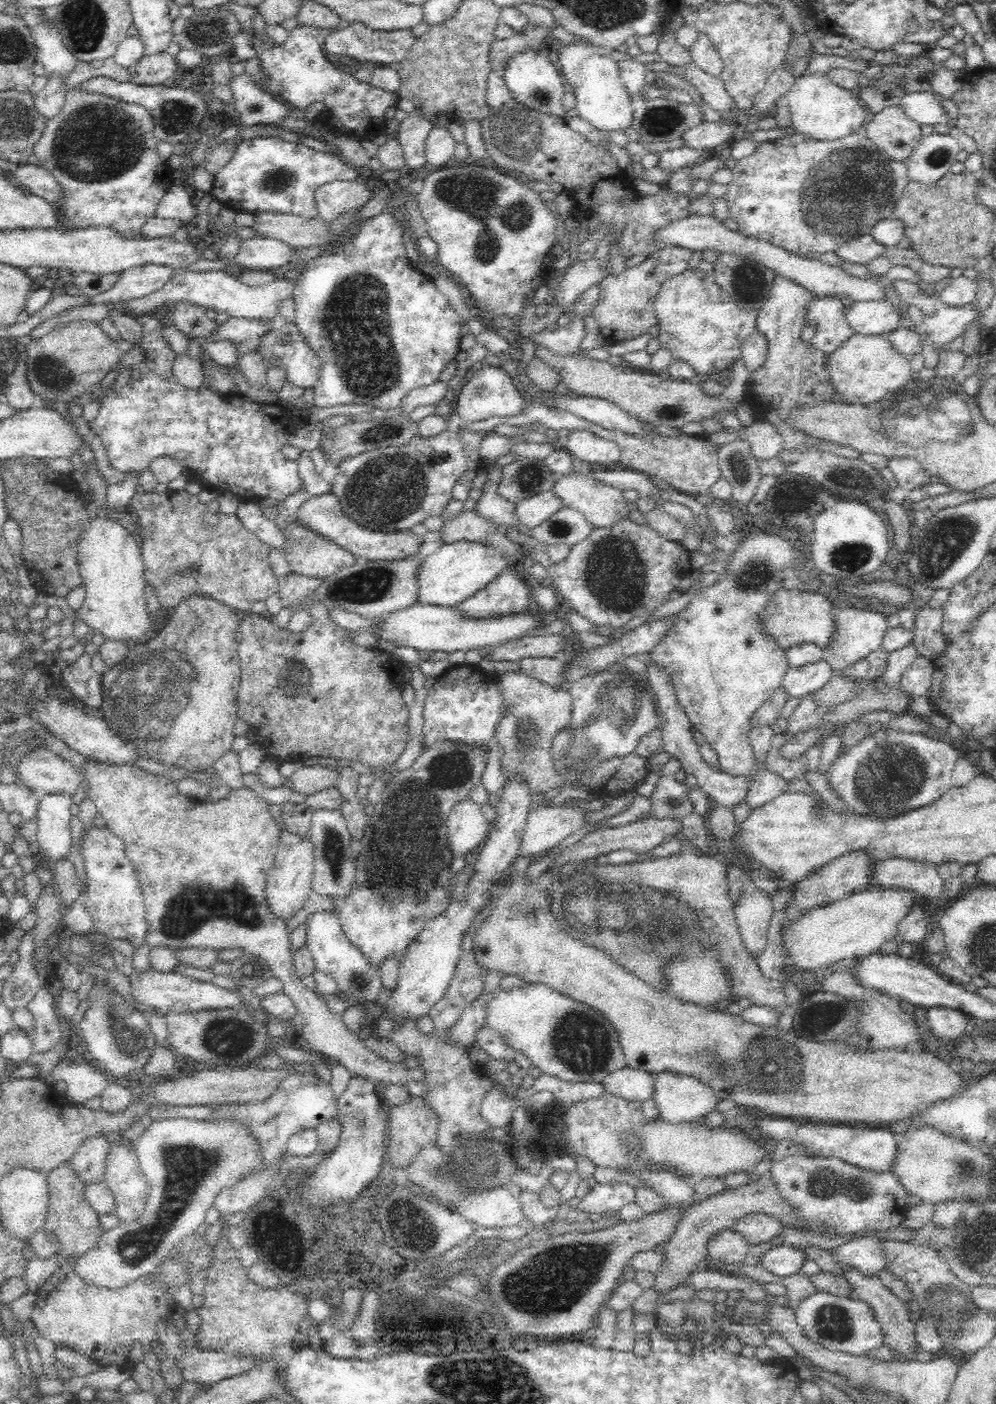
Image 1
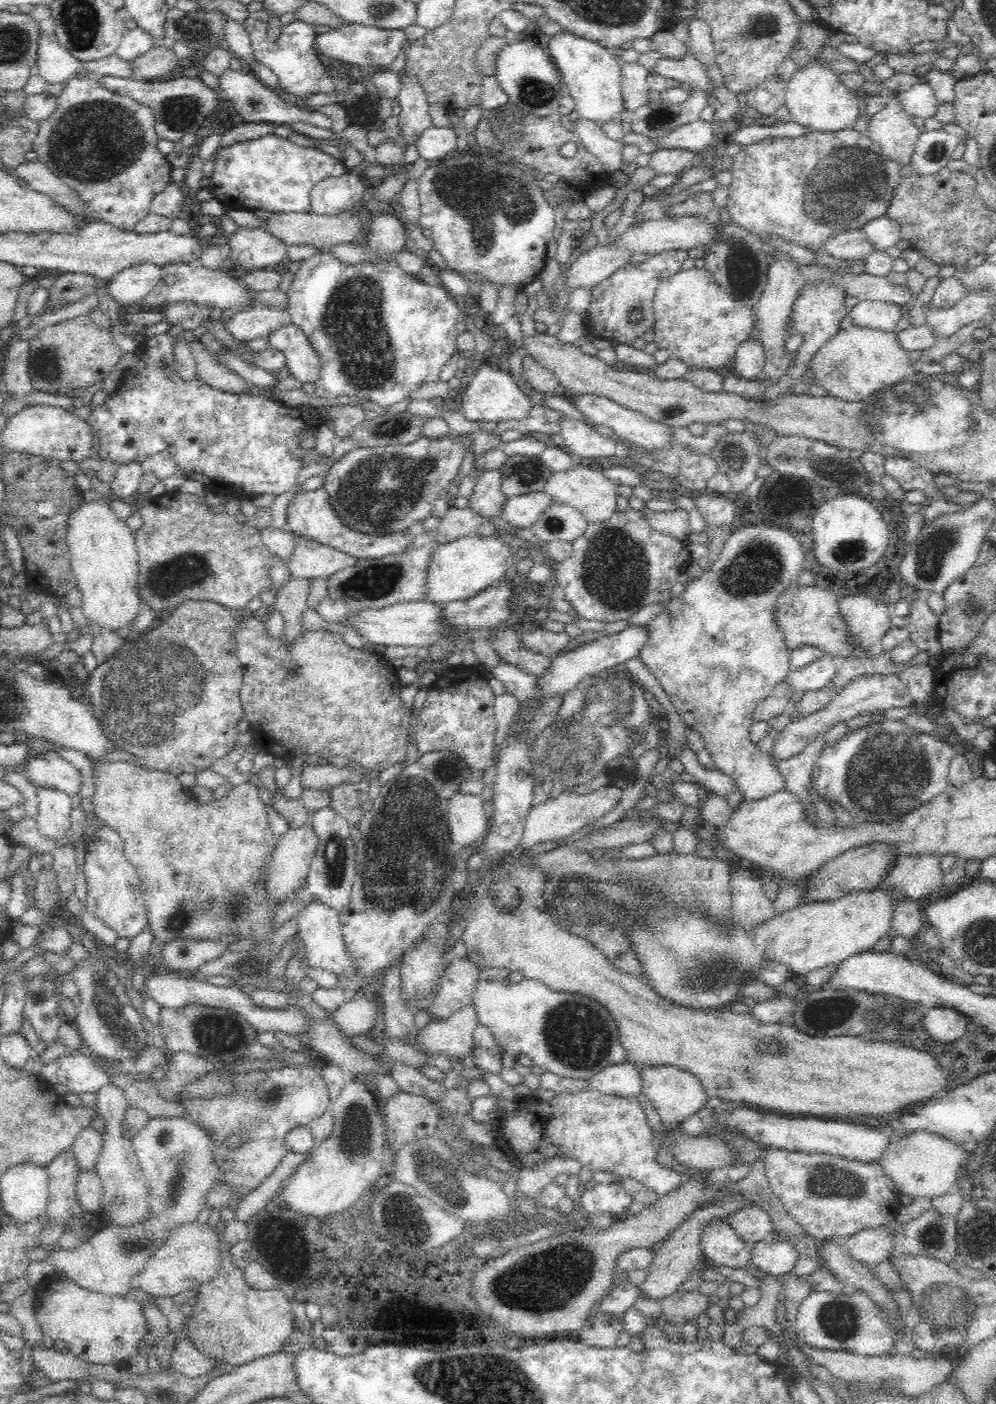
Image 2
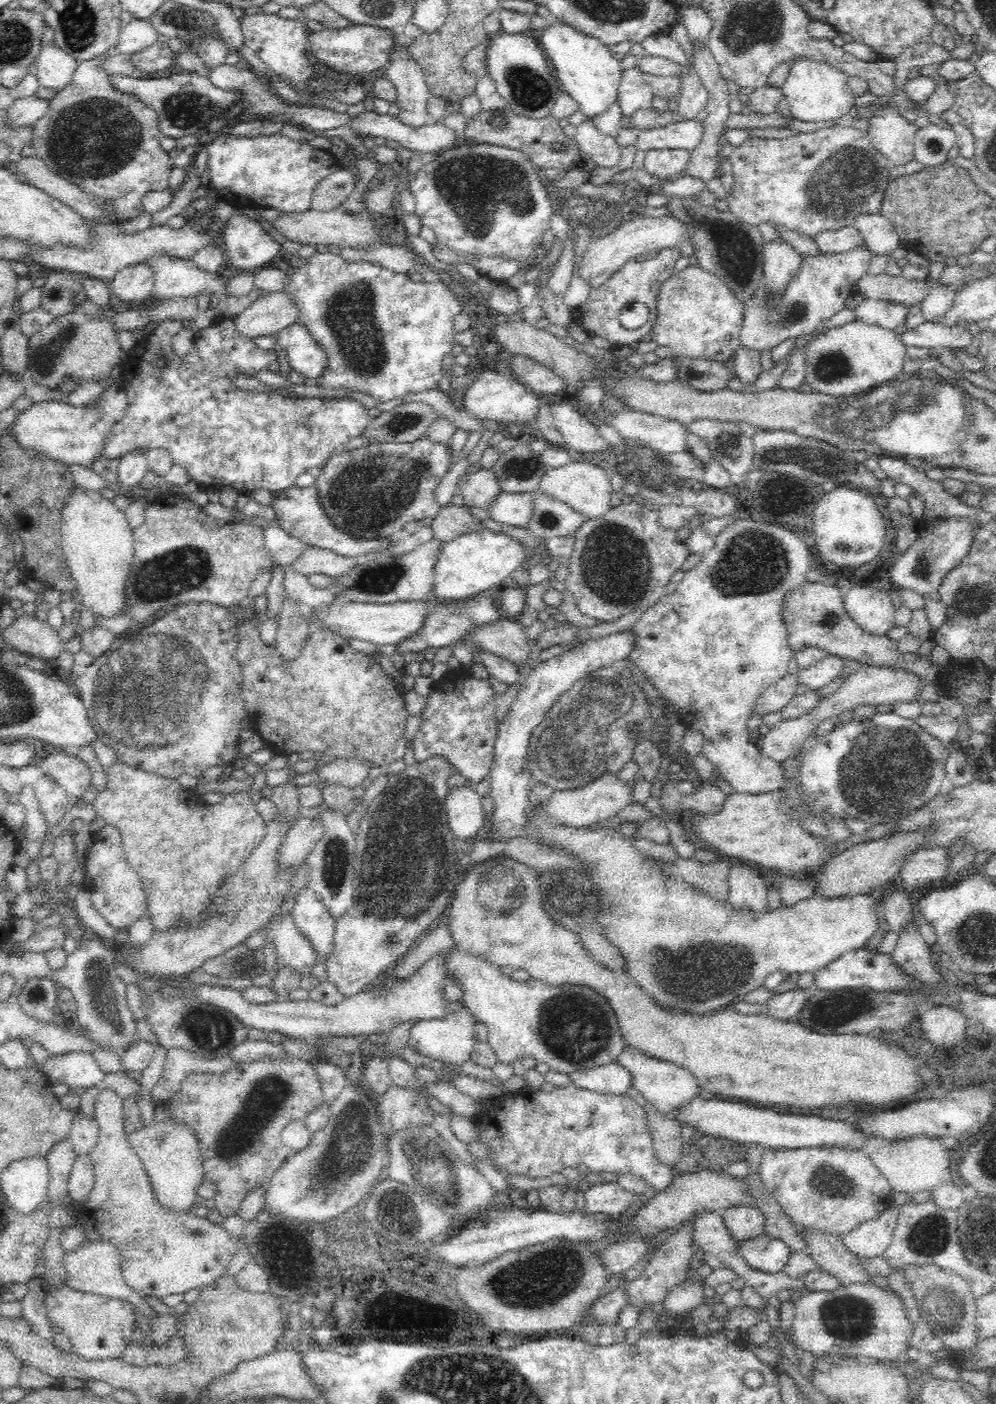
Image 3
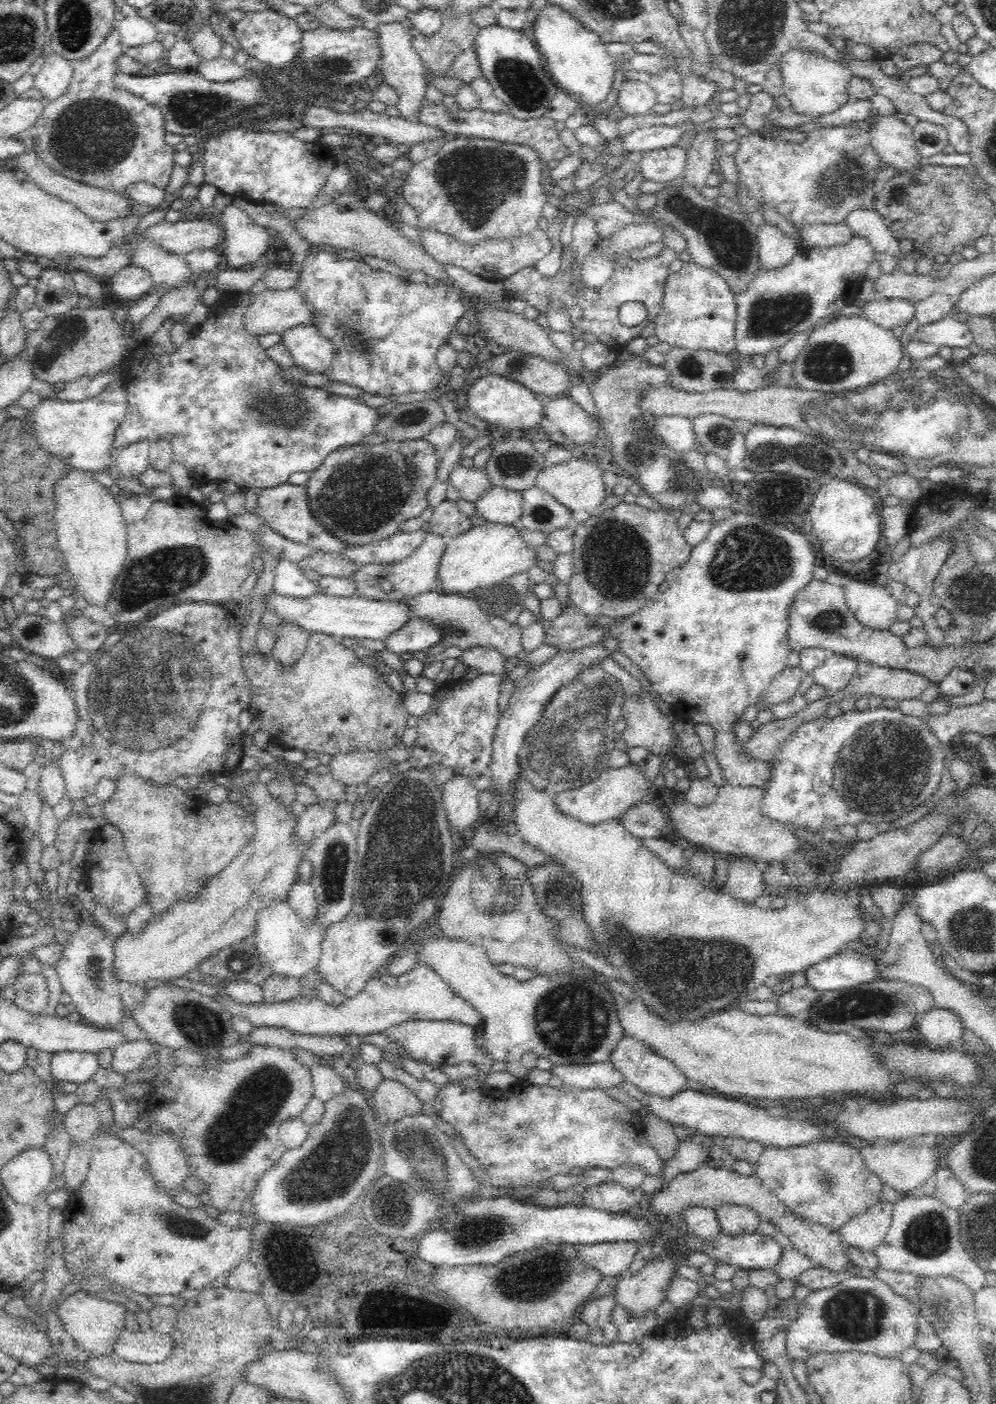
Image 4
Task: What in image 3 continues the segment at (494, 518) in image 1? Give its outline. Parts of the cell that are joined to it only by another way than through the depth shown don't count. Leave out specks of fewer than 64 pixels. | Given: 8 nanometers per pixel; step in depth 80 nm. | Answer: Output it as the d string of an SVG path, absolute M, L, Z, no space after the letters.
M477 467L471 474L464 473L458 478L456 493L464 498L466 507L486 510L500 490L496 475L491 470Z

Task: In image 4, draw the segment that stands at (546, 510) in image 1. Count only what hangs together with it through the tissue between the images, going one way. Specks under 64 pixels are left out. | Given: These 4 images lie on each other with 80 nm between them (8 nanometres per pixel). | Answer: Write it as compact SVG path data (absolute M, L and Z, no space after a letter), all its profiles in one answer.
M490 485L473 503L476 517L486 522L518 524L522 516L521 491Z

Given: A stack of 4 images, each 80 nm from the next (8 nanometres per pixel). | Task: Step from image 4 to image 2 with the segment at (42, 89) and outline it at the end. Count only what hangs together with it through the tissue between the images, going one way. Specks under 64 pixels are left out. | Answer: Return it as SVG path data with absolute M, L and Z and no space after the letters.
M55 34L40 36L35 70L46 85L68 82L78 68L79 60L59 44Z

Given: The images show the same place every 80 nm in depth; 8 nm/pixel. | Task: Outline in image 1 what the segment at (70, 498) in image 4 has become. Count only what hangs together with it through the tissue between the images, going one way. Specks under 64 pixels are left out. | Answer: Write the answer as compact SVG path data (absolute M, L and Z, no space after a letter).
M108 511L94 512L92 518L88 517L88 522L84 528L78 532L78 572L82 576L82 584L86 590L83 604L76 610L79 620L84 621L91 631L101 632L106 639L120 639L124 642L128 640L142 640L148 631L154 630L154 621L150 619L150 612L147 610L147 602L144 594L145 582L143 579L143 560L140 554L138 539L132 538L128 530Z

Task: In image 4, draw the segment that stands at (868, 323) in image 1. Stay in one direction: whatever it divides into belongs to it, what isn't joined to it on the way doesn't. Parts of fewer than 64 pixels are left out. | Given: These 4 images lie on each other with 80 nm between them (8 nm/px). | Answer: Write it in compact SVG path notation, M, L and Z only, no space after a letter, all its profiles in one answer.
M877 298L861 309L862 317L888 330L904 327L915 315L915 305L902 298Z

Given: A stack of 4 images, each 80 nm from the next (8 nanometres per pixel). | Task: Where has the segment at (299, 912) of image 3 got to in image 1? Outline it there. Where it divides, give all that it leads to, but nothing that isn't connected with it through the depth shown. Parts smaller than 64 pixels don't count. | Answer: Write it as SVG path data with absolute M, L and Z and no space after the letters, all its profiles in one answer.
M316 910L306 917L305 947L312 956L316 970L330 975L336 981L337 994L350 1002L374 1002L383 992L380 967L374 968L354 948L344 934L339 914L334 910Z

